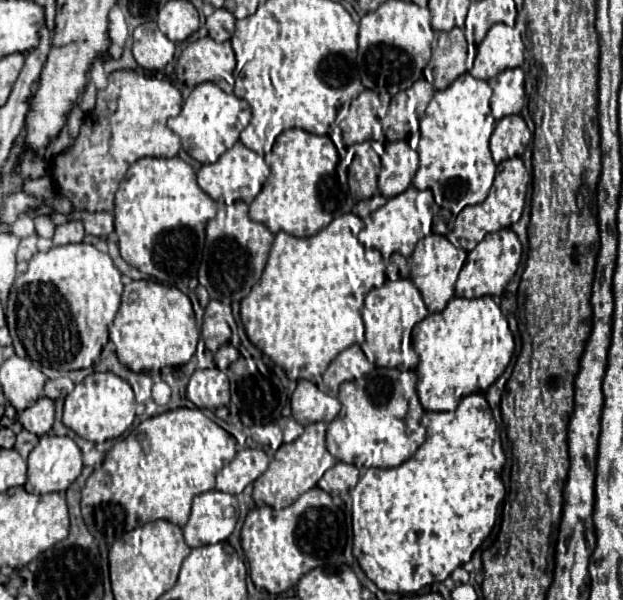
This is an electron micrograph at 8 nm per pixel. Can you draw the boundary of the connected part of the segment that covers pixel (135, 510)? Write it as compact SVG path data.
M179 407L143 421L107 451L101 467L93 471L81 491L81 513L89 533L97 541L111 545L123 533L157 519L167 519L183 527L189 519L193 497L215 489L215 475L235 457L235 453L237 441L202 409Z

